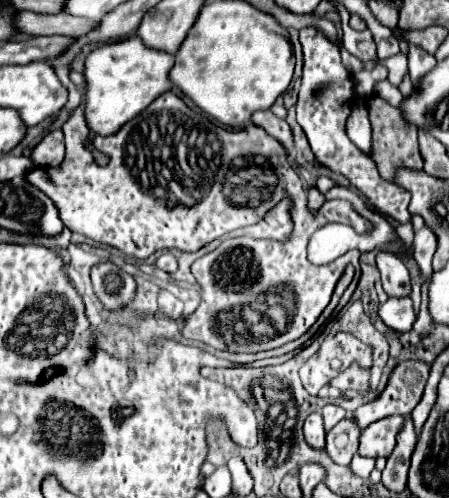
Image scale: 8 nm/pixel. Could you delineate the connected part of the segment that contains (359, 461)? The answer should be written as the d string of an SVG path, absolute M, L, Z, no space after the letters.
M354 456L352 462L350 462L350 468L356 476L362 476L362 478L368 478L370 472L374 470L374 460L372 458L362 458L362 456Z

